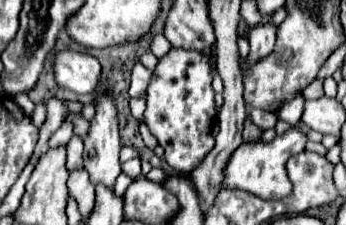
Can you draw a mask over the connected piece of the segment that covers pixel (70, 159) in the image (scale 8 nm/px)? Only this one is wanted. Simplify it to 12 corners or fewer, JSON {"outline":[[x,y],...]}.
{"outline":[[74,135],[66,143],[66,167],[82,167],[82,139]]}

